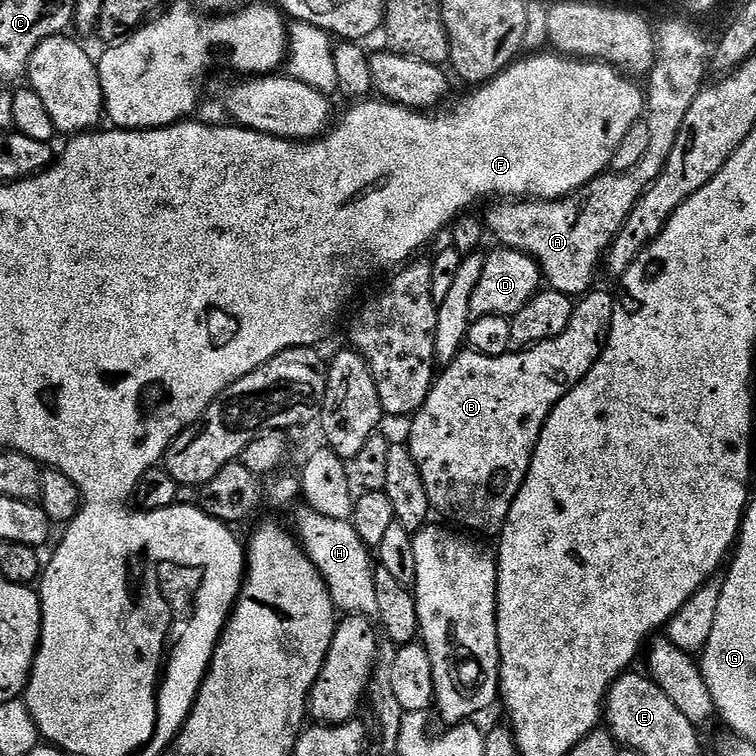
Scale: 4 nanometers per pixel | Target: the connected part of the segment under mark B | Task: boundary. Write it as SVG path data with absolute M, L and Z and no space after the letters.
M592 290L573 307L570 326L566 326L562 334L522 352L509 350L505 356L484 356L462 350L454 362L443 365L426 402L411 417L412 429L408 432L406 447L422 474L429 505L446 519L453 520L448 522L461 524L456 526L472 534L481 532L484 536L499 537L510 506L526 478L532 451L536 449L548 415L573 386L586 378L596 359L604 353L615 305L613 293Z

